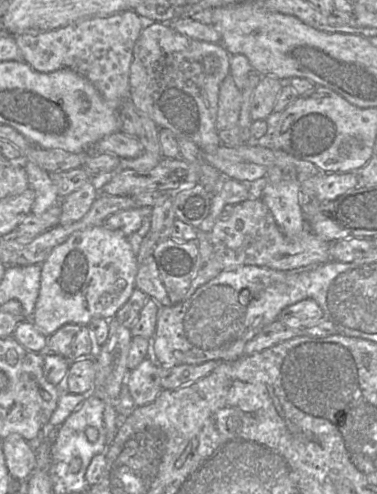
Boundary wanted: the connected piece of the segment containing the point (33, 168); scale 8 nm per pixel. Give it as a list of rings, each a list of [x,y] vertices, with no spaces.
[[[21,160],[27,173],[29,185],[35,191],[34,204],[31,214],[42,214],[61,201],[57,186],[51,178],[51,174],[32,161]]]

